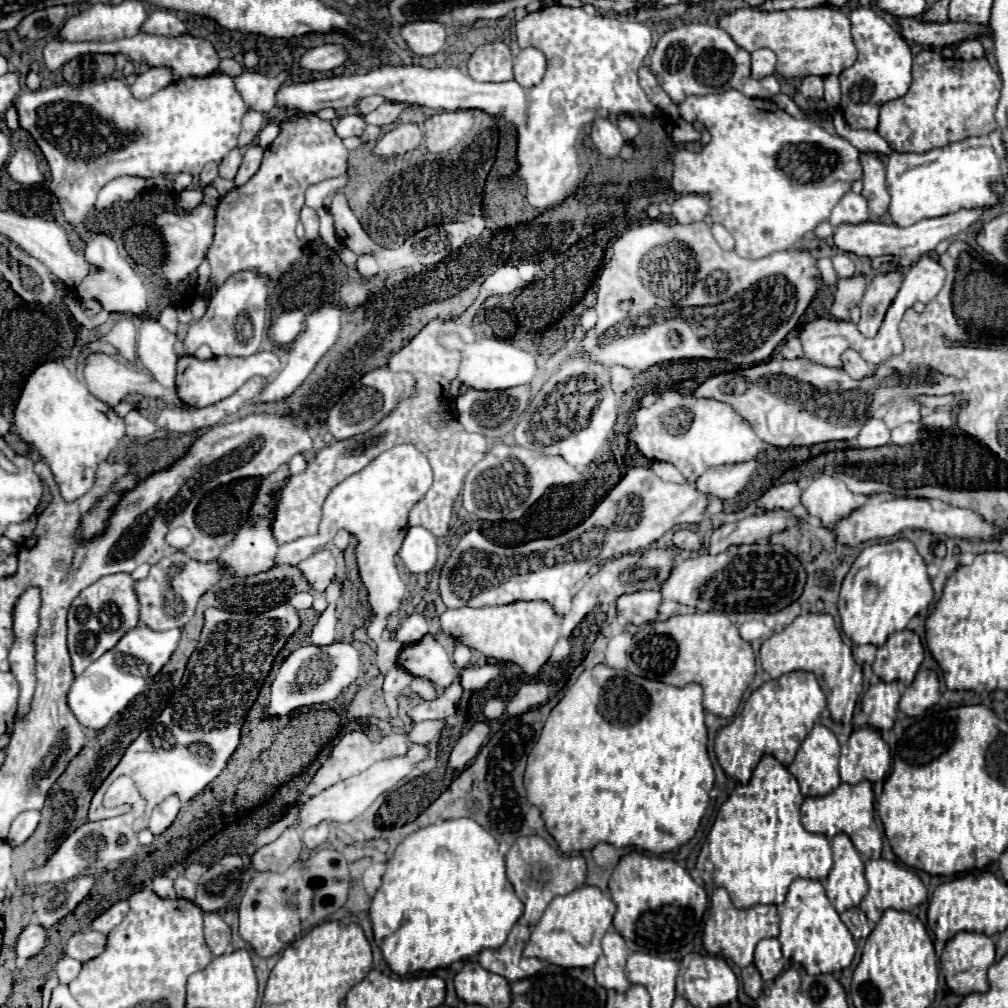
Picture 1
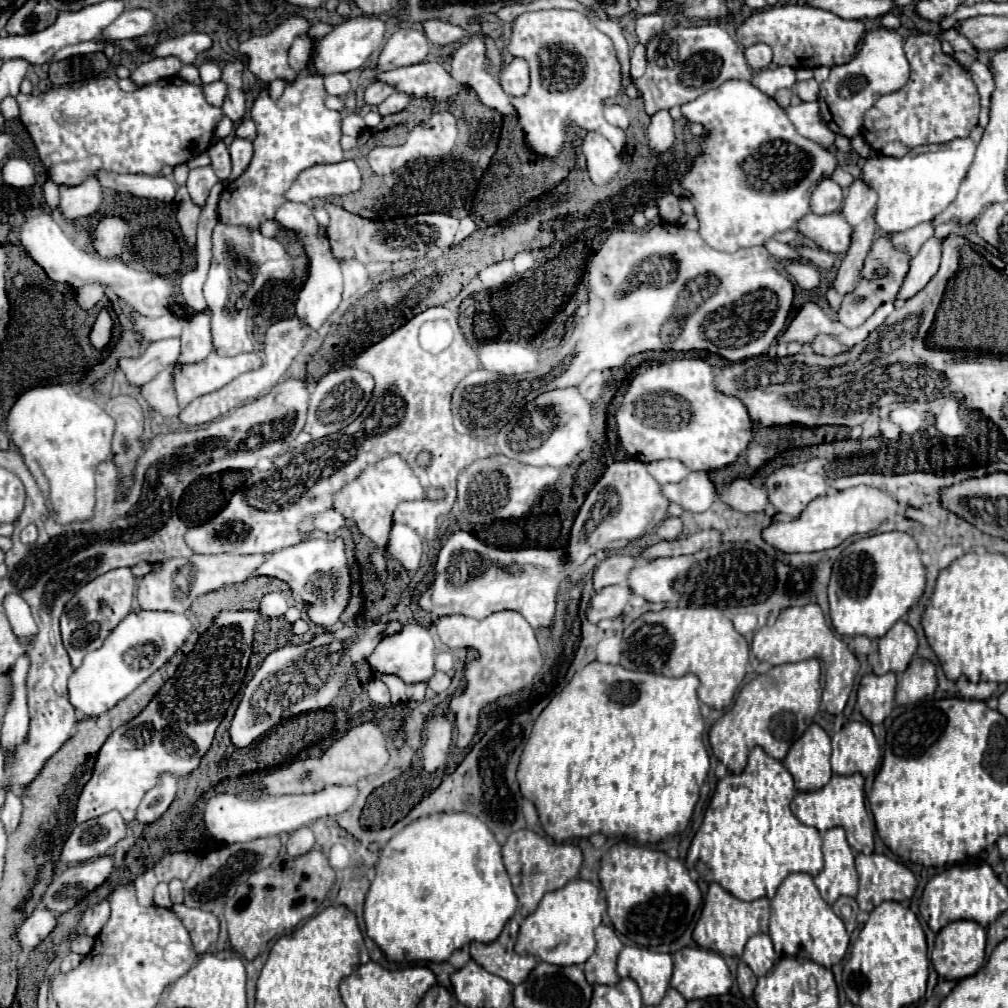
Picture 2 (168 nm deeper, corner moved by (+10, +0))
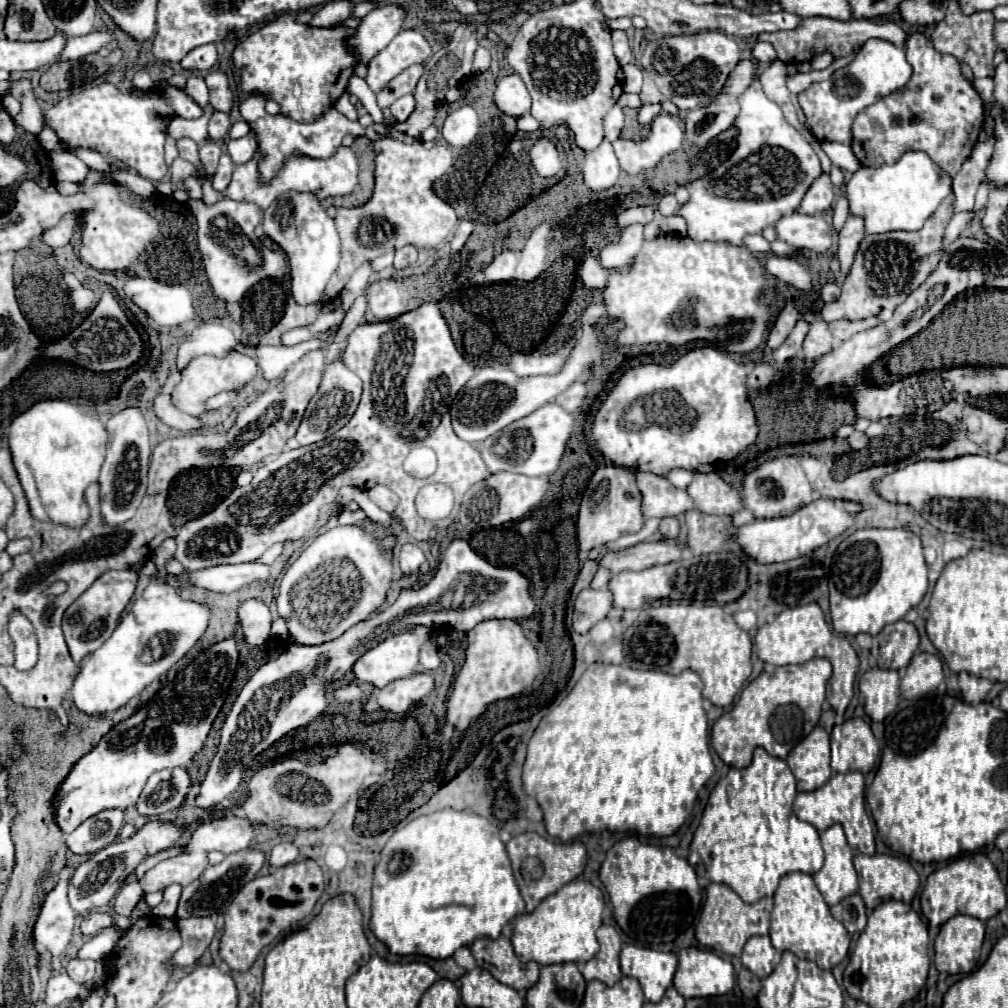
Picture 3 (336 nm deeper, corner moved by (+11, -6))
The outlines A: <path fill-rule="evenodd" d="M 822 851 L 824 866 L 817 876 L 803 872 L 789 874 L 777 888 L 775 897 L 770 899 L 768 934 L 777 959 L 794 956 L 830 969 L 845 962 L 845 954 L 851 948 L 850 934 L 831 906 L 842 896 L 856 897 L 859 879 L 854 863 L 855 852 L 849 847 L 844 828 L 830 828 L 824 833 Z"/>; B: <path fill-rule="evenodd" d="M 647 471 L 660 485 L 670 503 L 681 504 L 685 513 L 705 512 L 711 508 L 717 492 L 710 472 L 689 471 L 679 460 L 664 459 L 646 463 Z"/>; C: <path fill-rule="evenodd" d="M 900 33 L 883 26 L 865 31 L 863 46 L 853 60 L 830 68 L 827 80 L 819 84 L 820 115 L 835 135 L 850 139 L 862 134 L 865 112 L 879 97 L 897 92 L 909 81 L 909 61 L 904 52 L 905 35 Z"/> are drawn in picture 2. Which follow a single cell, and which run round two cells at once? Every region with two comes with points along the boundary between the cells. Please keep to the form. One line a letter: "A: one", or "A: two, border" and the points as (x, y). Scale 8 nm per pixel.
A: two, border (814, 877), (813, 882), (820, 896), (830, 906)
B: two, border (690, 471), (679, 481), (662, 485)
C: one

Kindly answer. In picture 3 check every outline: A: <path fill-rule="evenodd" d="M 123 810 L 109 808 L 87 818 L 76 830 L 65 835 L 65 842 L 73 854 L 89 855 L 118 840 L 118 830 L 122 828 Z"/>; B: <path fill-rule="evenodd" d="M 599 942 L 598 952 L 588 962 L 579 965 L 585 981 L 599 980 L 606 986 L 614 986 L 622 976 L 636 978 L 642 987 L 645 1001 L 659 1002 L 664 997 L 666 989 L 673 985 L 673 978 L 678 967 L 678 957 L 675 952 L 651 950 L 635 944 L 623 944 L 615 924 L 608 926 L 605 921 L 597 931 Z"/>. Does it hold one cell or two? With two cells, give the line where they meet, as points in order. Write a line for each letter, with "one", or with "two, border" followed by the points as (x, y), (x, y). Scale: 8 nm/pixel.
A: one
B: two, border (623, 944), (618, 957), (622, 975)

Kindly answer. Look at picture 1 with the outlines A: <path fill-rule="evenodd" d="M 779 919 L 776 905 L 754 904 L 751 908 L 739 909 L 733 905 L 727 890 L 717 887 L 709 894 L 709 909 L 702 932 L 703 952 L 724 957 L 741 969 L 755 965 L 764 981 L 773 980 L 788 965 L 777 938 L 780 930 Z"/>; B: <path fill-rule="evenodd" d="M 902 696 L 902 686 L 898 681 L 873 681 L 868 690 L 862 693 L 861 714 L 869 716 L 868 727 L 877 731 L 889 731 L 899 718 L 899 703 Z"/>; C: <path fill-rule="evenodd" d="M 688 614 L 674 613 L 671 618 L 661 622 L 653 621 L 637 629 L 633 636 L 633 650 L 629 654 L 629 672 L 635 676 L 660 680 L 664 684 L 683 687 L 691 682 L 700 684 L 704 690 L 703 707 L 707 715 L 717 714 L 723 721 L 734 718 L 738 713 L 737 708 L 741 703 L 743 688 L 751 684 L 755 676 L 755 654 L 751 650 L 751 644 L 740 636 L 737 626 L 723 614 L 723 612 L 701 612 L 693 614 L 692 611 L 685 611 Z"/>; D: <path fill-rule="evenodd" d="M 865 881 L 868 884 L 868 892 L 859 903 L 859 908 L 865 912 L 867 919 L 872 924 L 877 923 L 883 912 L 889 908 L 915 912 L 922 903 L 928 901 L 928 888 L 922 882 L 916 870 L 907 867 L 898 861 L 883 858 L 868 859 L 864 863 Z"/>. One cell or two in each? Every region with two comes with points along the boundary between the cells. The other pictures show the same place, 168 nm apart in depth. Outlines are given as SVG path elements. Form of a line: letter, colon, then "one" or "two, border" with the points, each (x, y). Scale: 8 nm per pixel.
A: two, border (776, 937), (763, 937), (756, 944), (753, 950), (754, 964)
B: one
C: one
D: one

